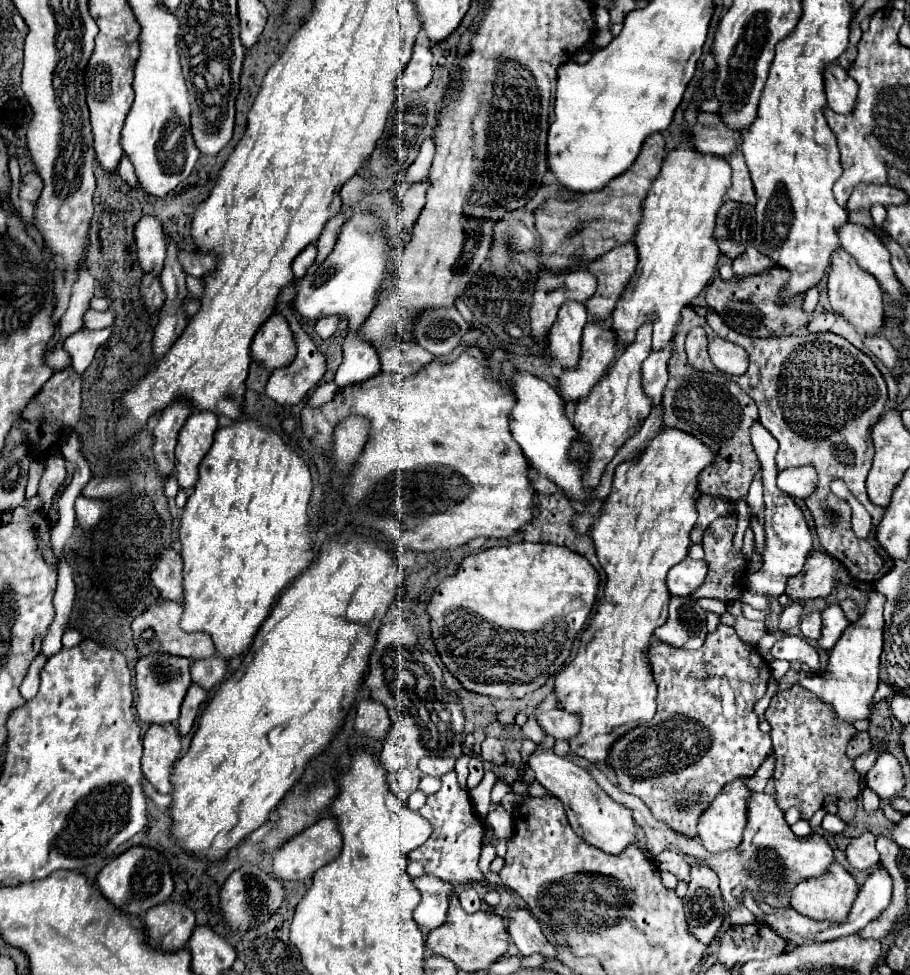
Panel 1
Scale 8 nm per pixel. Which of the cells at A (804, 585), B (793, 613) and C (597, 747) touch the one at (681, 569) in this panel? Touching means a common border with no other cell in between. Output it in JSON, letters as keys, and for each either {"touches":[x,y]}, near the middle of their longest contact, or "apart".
{"A":"apart","B":"apart","C":{"touches":[667,574]}}

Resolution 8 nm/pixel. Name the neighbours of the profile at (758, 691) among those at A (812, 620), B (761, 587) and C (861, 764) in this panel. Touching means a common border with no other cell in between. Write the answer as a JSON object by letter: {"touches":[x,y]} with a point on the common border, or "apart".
{"A":"apart","B":"apart","C":"apart"}

